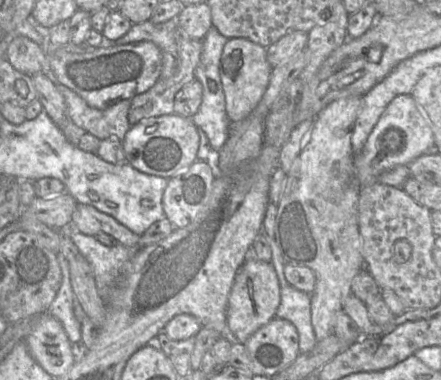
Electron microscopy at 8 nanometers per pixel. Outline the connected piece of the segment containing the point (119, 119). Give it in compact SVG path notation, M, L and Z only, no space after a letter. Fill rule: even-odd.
M56 83L58 91L64 97L68 116L78 127L100 140L110 137L123 141L131 127L128 112L131 100L120 100L105 109L96 109L68 87Z

